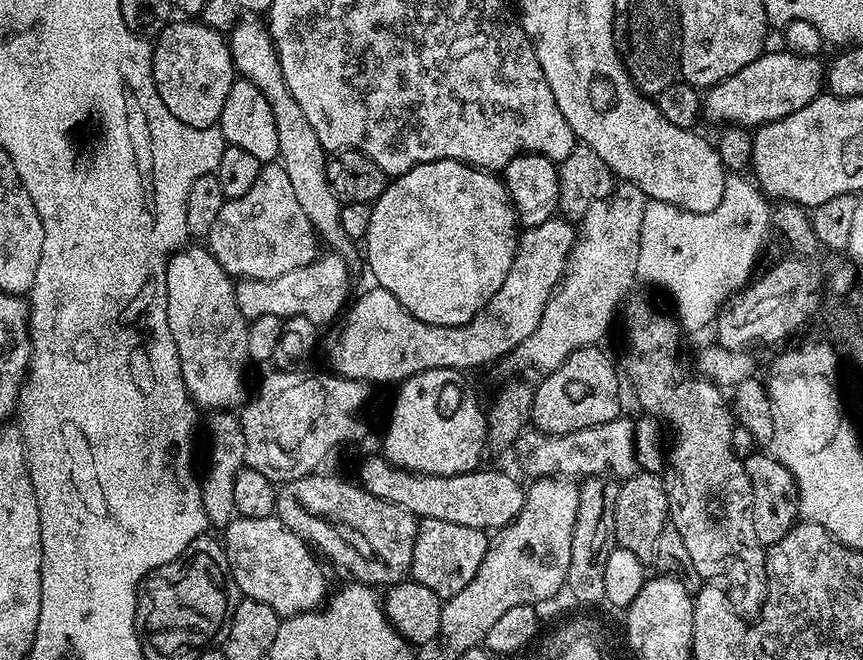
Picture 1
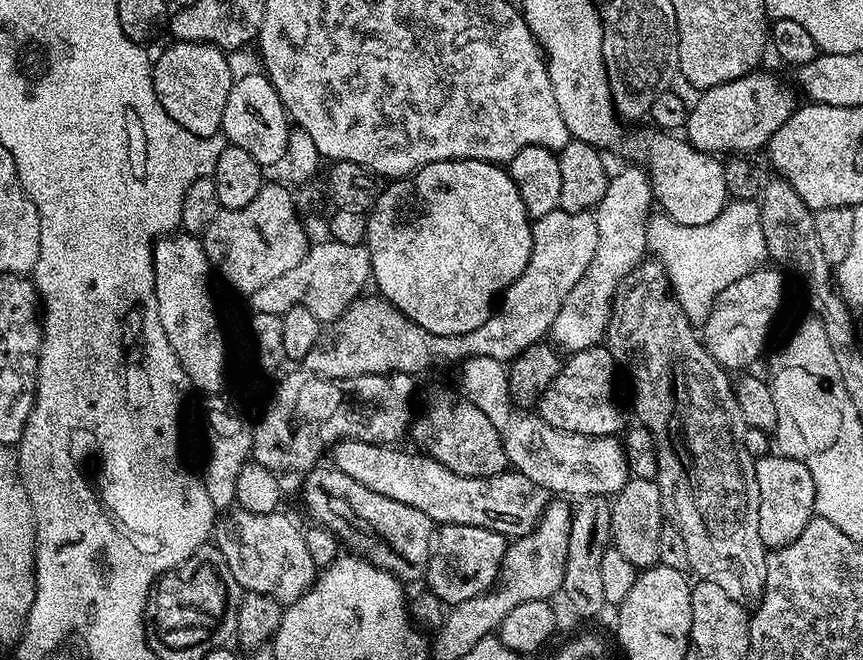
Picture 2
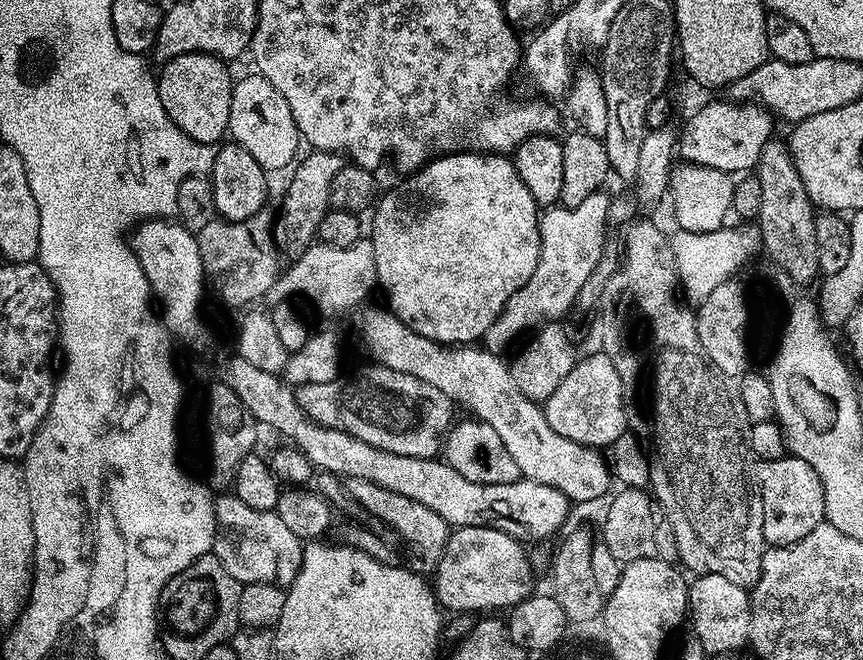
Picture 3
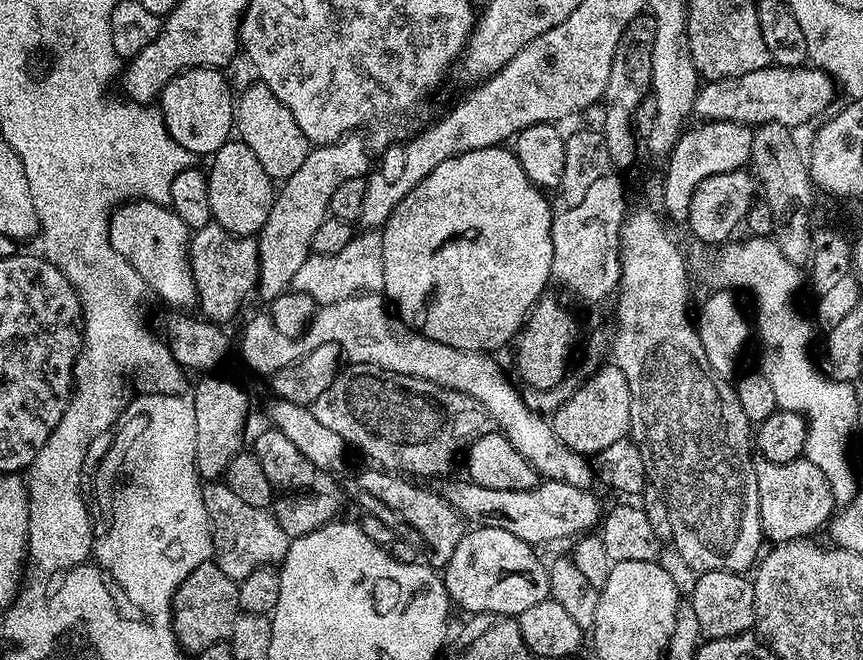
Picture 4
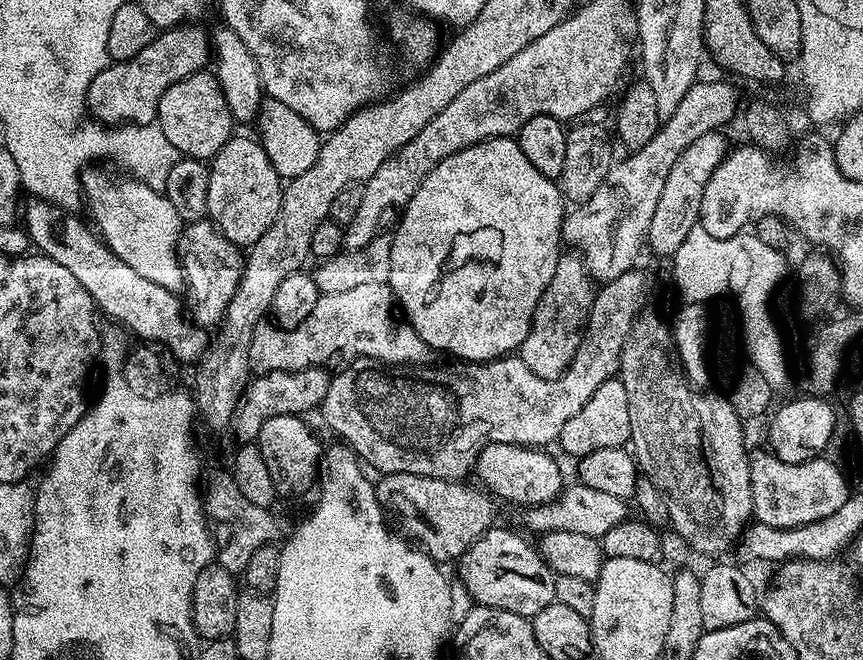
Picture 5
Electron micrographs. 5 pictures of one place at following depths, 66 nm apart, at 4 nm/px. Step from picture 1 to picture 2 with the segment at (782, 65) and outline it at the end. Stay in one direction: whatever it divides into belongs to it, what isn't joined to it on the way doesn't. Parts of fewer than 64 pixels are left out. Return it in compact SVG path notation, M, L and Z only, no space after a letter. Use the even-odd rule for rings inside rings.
M765 70L747 72L742 78L722 86L703 89L688 109L687 143L709 154L754 154L765 147L768 138L790 118L798 107L797 93Z

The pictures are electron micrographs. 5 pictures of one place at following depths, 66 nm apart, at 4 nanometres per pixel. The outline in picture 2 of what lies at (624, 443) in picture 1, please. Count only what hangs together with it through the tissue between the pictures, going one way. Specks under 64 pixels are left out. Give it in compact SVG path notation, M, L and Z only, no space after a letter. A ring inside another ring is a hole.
M475 356L463 361L458 371L463 399L482 410L482 414L494 422L494 430L498 430L502 438L509 465L515 471L526 474L537 489L564 498L611 498L629 480L628 459L624 456L623 443L616 436L583 436L563 432L550 426L535 411L517 407L508 393L508 369L501 361Z

